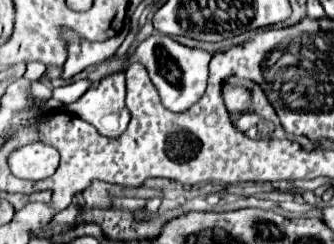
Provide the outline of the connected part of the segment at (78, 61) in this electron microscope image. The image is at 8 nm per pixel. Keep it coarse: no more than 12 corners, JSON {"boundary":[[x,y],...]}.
{"boundary":[[65,30],[69,58],[59,78],[72,78],[111,58],[129,32],[107,42],[83,42]]}

